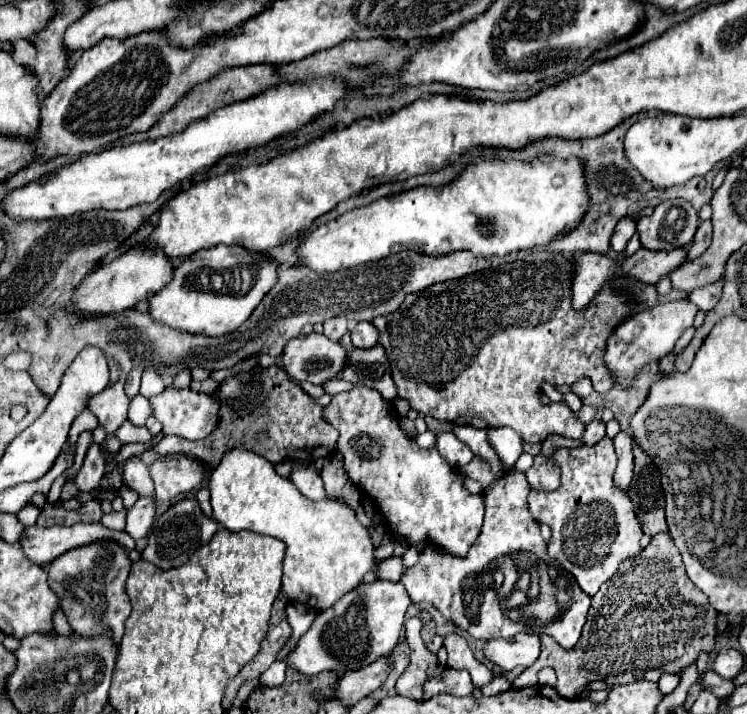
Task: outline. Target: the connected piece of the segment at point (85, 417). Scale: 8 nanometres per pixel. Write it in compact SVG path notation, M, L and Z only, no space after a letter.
M88 409L81 412L74 420L69 431L67 446L69 450L75 448L80 434L84 431L93 431L98 426L96 416Z

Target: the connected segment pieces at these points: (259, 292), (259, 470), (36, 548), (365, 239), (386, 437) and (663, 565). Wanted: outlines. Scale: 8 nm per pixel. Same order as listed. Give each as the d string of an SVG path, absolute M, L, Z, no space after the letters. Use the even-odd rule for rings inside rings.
M219 244L215 248L195 252L193 256L183 260L181 266L177 266L177 272L173 274L173 280L161 292L157 292L151 298L149 314L153 318L161 320L163 324L169 324L171 328L177 328L177 330L185 330L185 332L193 332L193 334L205 334L205 336L229 334L229 332L237 330L251 316L251 312L259 306L263 296L277 284L277 278L279 278L277 268L279 266L273 264L273 260L269 256L263 254L263 262L255 260L245 248L241 248L237 244L233 244L233 246ZM249 262L257 264L257 274L255 274L255 284L243 296L207 294L207 292L199 292L193 286L193 280L201 270L223 270L223 268L233 268L233 266L241 266L241 264L249 264Z
M233 448L213 470L209 480L213 516L227 530L251 530L273 536L287 544L283 558L283 592L301 594L311 608L323 612L341 596L361 584L363 576L375 566L375 548L367 528L359 524L353 510L343 502L323 498L309 502L291 480L277 476L273 464L245 450Z
M101 522L95 524L73 524L73 526L51 526L51 528L41 528L41 526L29 526L25 528L21 546L25 550L25 556L29 556L29 560L33 560L35 564L41 566L49 566L57 556L61 556L63 552L69 552L73 548L85 546L85 544L93 544L93 542L103 542L103 540L115 540L119 542L127 552L131 552L135 548L135 540L123 530L123 532L115 532L105 528Z
M481 156L471 160L463 170L465 172L457 174L445 186L419 186L413 190L389 194L319 226L299 246L299 264L305 264L307 268L313 268L317 272L337 272L339 268L351 268L371 260L381 260L403 250L413 250L429 256L445 256L457 250L469 250L475 256L483 258L505 256L517 250L547 246L555 238L569 234L581 224L591 206L585 182L585 166L579 158L563 160L557 156L541 156L531 162L519 162Z
M355 386L349 392L341 392L331 398L329 406L323 408L323 420L339 430L337 452L345 458L345 470L353 484L363 490L373 502L377 502L377 510L387 522L393 538L407 540L409 546L415 544L433 544L439 550L451 556L465 556L483 526L483 496L471 496L463 488L465 472L455 472L453 466L445 462L445 458L437 452L437 448L423 450L417 446L415 438L409 438L401 430L398 415L393 412L393 404L387 402L377 390Z
M657 534L653 536L653 542L635 556L635 560L627 560L625 564L621 564L617 576L605 582L601 590L591 598L587 622L583 626L583 634L577 646L573 650L555 646L553 652L545 652L543 646L543 652L539 654L537 662L513 680L513 688L533 686L535 674L543 666L551 666L555 670L557 690L563 698L575 698L579 690L593 680L601 680L607 686L631 684L637 680L657 682L661 674L679 674L681 668L693 664L703 650L715 648L715 634L717 610L709 604L707 596L689 580L671 534Z

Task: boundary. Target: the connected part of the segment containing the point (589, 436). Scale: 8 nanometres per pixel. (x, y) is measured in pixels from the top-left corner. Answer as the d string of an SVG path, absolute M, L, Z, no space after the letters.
M591 422L587 424L587 430L585 430L585 436L583 436L583 442L585 444L597 444L601 438L605 436L605 422Z

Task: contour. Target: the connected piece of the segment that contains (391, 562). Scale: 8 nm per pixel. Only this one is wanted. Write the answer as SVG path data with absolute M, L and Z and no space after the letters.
M391 556L383 562L379 562L375 566L375 574L377 574L377 580L383 578L383 580L389 580L389 582L399 582L401 574L403 574L403 564L401 564L401 558L399 556Z

